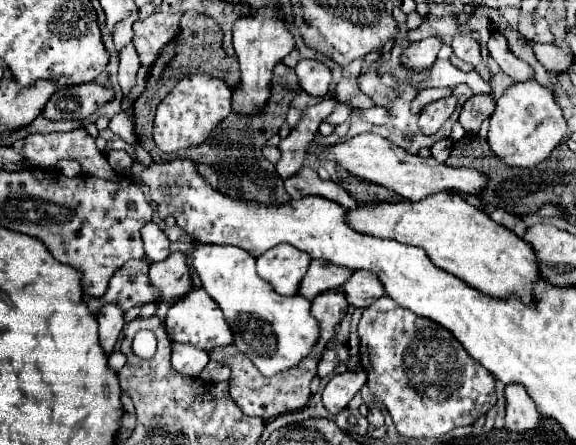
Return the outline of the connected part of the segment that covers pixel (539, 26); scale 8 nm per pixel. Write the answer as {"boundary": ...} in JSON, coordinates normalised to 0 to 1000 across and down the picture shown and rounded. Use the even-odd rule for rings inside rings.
{"boundary":[[[927,38],[931,49],[931,83],[925,88],[927,94],[938,99],[957,99],[962,97],[964,83],[955,72],[951,52],[944,47],[943,38]]]}

